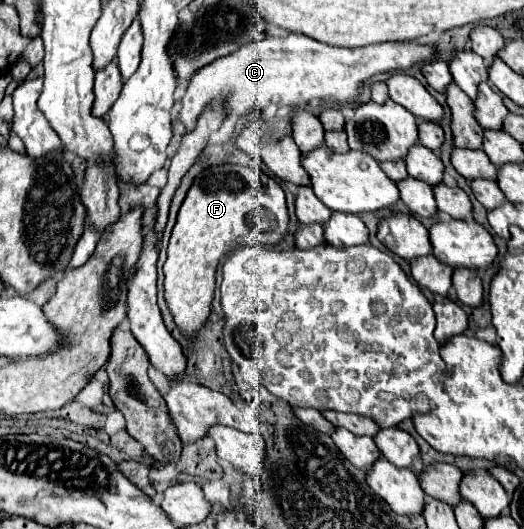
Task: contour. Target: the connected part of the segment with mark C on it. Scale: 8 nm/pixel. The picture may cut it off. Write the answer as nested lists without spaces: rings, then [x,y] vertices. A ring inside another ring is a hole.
[[[290,34],[286,38],[266,36],[264,40],[242,46],[242,50],[236,50],[226,58],[218,58],[218,62],[198,70],[198,74],[194,74],[194,78],[188,82],[186,94],[180,100],[182,110],[178,118],[186,124],[186,130],[192,130],[198,114],[202,114],[202,110],[222,94],[228,94],[228,116],[240,116],[254,104],[266,110],[274,96],[280,98],[280,108],[306,106],[306,102],[312,98],[348,102],[358,98],[360,84],[370,76],[380,72],[406,70],[422,60],[434,58],[436,54],[430,46],[414,42],[384,42],[364,48],[340,48],[316,42],[302,34]]]

